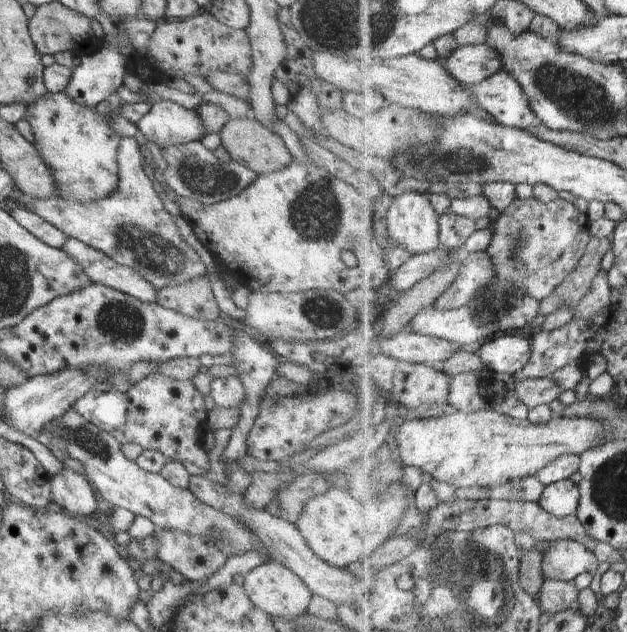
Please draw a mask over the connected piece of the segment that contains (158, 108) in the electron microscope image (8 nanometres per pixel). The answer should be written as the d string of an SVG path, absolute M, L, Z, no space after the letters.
M157 99L149 112L136 123L145 138L156 146L179 145L201 141L207 134L199 113L174 103Z

